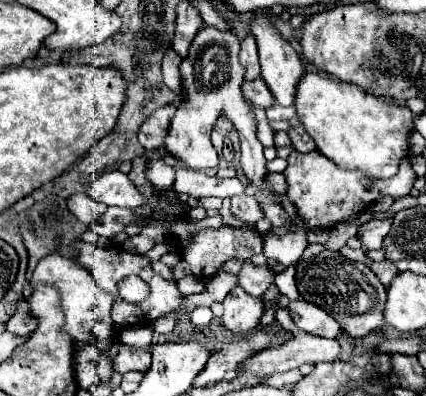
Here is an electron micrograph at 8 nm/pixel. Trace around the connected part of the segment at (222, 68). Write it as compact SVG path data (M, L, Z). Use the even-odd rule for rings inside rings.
M203 26L191 42L189 56L183 58L179 66L183 78L183 98L177 102L177 112L171 120L169 134L165 138L165 148L177 156L187 168L201 170L213 168L219 164L219 156L210 139L212 125L223 116L231 120L241 138L241 166L251 178L253 186L271 190L265 184L265 156L263 144L257 140L257 120L251 106L241 94L243 84L243 66L239 64L239 38L233 30L217 30L213 26Z

